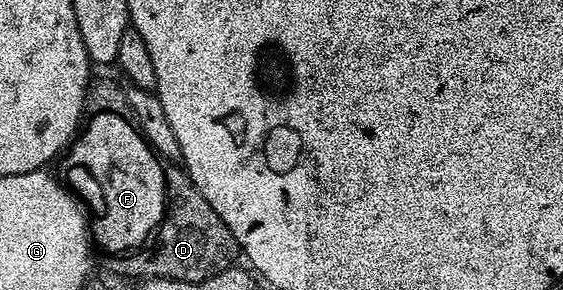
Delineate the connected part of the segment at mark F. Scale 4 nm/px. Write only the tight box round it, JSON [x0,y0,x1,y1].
[63,81,166,256]

